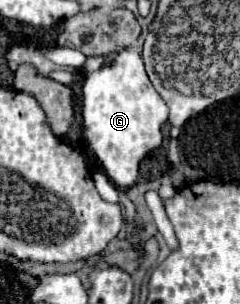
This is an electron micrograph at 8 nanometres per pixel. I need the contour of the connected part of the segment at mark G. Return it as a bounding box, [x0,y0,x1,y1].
[83,48,169,188]

